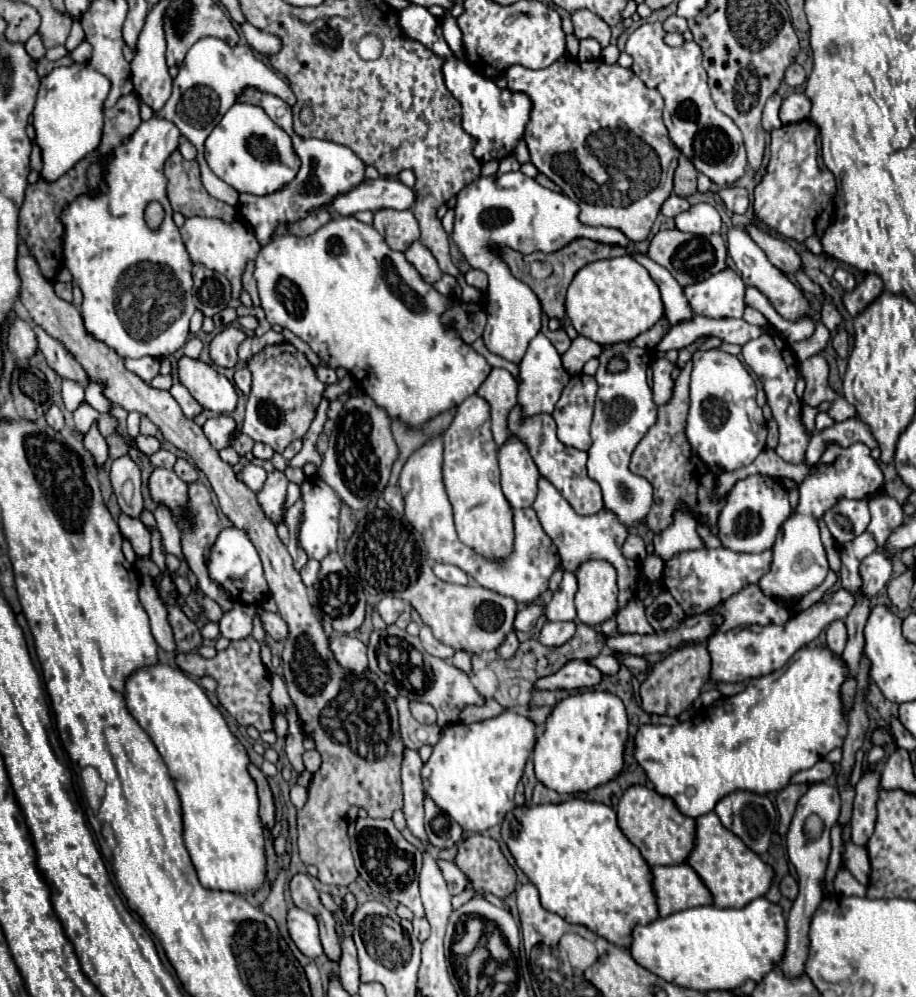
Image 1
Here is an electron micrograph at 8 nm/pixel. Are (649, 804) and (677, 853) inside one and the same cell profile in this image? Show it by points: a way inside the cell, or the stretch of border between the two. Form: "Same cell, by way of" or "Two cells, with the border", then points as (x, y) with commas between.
Same cell, by way of (658, 808), (663, 831)

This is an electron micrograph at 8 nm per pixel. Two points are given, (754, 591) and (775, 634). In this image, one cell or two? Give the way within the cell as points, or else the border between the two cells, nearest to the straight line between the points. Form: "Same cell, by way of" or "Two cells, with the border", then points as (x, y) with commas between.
Two cells, with the border (719, 630), (722, 630), (724, 632), (736, 627), (743, 626), (761, 627), (770, 626), (773, 624), (785, 625), (789, 621), (789, 618), (791, 617)

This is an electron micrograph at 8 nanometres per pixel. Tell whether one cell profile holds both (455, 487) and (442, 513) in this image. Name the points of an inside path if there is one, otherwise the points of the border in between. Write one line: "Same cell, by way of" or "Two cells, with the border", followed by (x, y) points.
Two cells, with the border (442, 437), (442, 475), (444, 487), (453, 509), (455, 530), (464, 545), (468, 545), (476, 553), (480, 553)

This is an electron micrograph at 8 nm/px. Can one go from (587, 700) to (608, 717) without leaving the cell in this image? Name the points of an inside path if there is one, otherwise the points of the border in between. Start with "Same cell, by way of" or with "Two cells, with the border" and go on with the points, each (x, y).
Same cell, by way of (612, 701), (613, 712)

